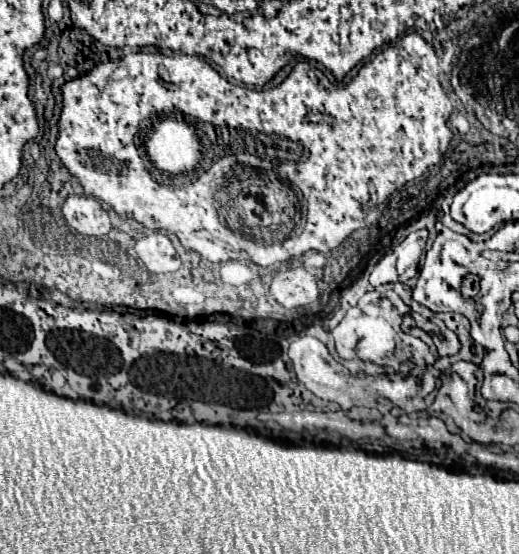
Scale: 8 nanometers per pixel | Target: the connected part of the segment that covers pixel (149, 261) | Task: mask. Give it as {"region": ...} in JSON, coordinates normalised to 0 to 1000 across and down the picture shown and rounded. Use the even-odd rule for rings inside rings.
{"region":[[[310,417],[272,428],[260,442],[260,457],[291,493],[329,493],[349,482],[349,464],[341,460],[329,431]]]}

